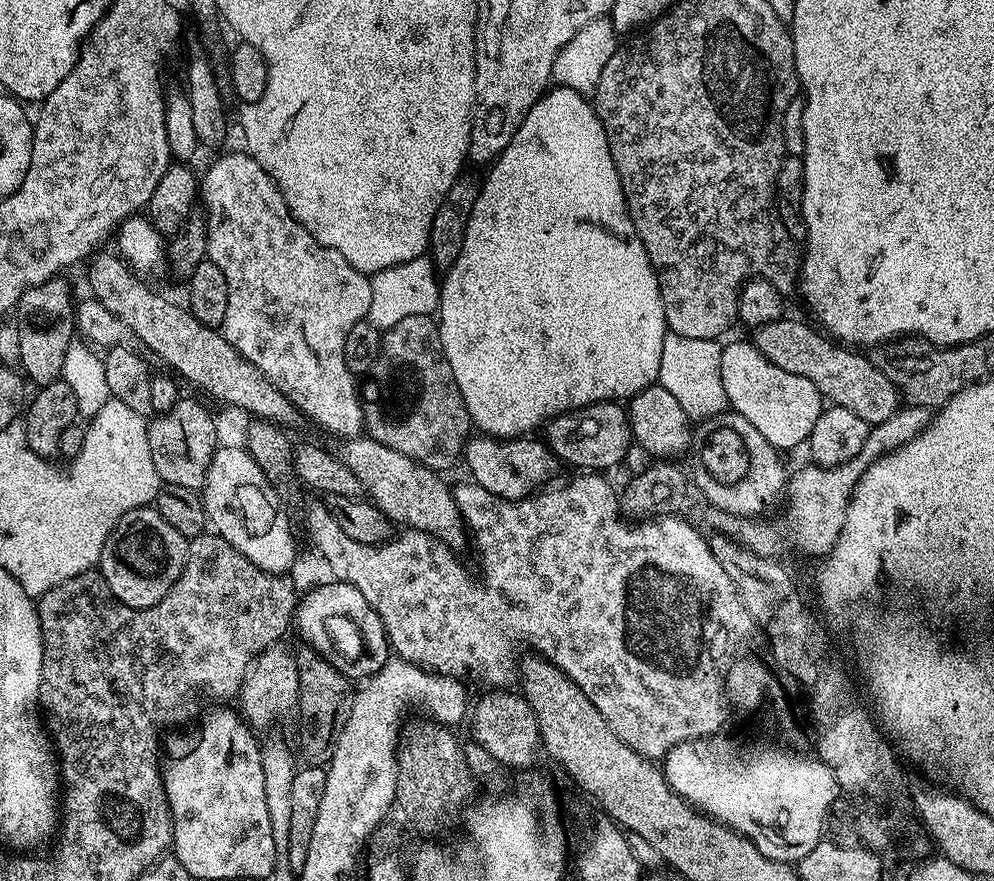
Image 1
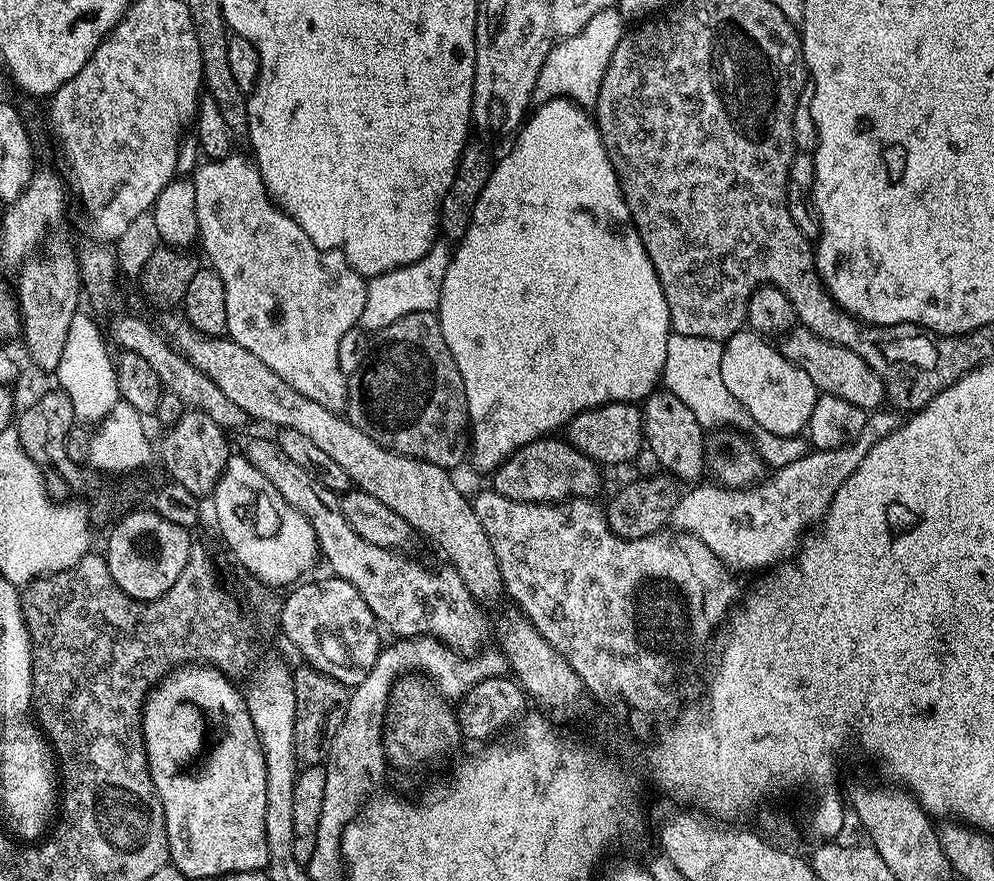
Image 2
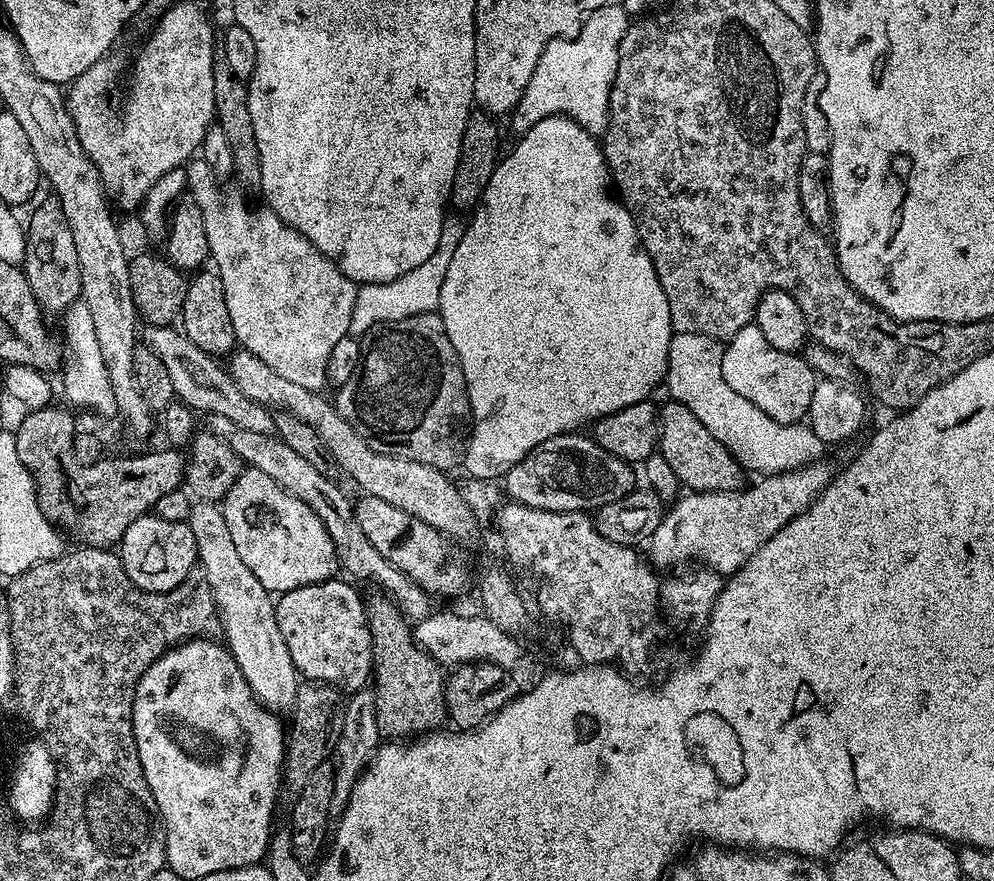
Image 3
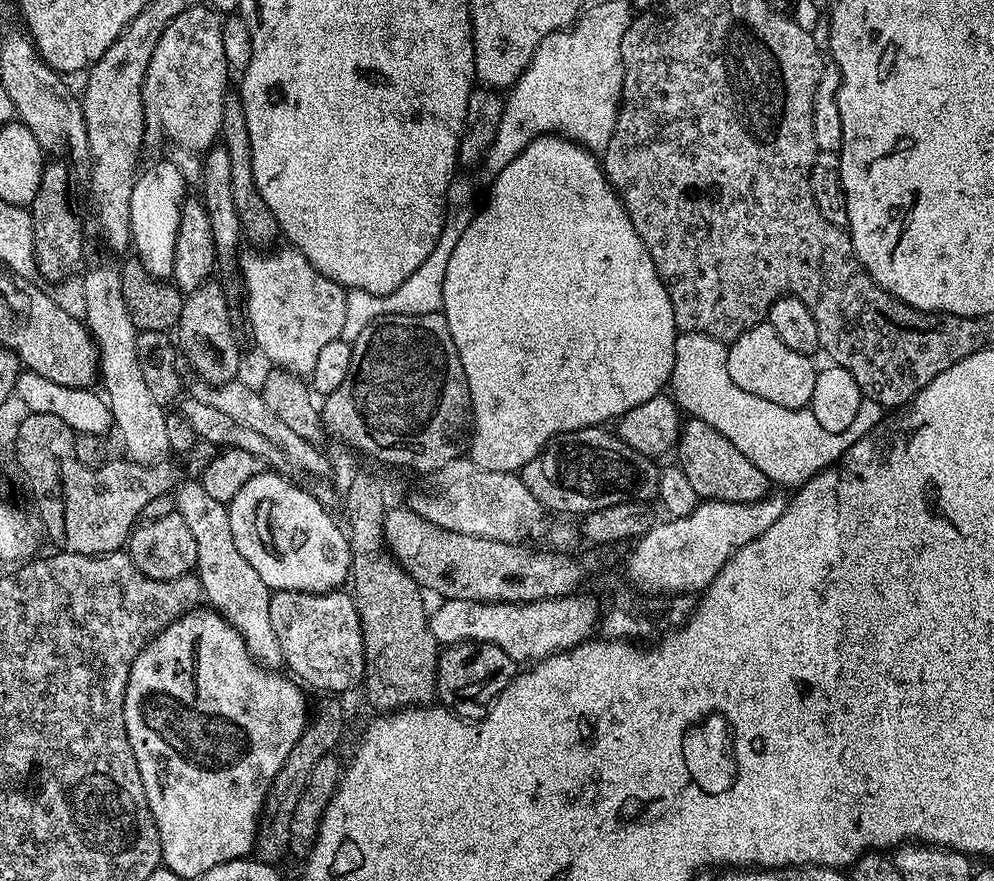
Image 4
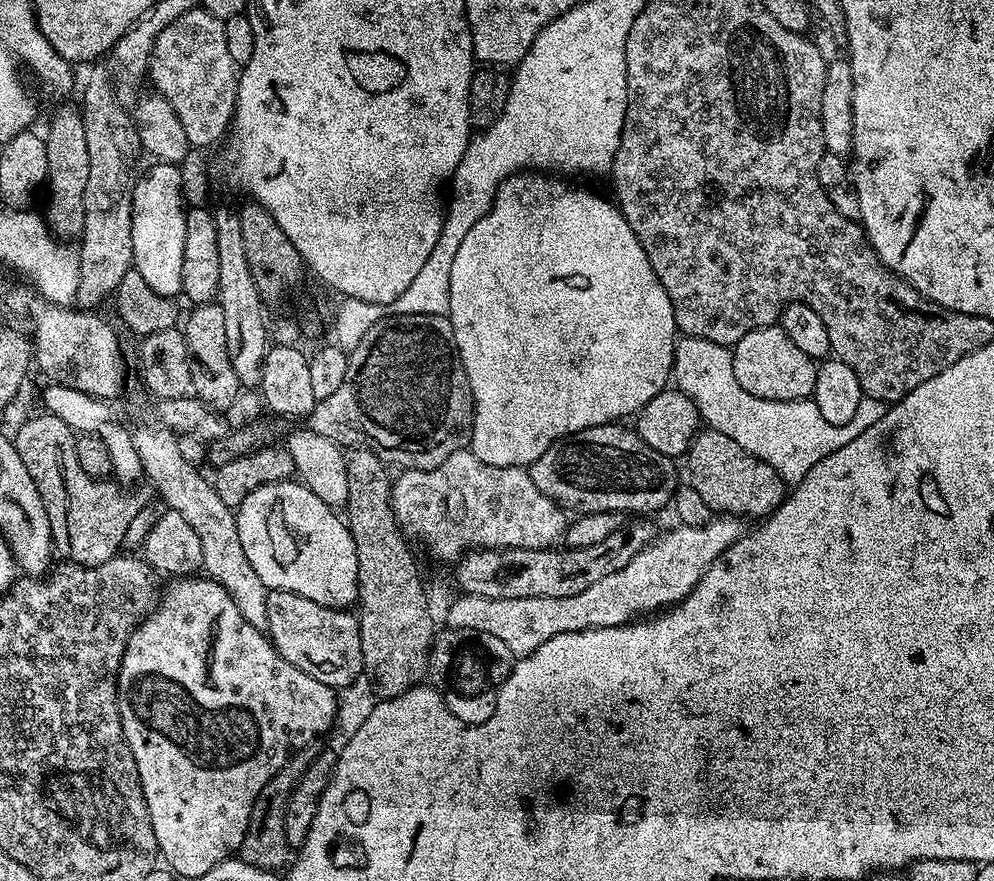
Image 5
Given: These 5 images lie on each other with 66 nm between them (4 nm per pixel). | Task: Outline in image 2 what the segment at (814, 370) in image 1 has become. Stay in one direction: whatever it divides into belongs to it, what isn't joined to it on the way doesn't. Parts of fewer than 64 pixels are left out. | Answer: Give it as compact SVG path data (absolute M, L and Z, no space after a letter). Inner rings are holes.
M803 326L784 333L778 347L787 360L794 362L798 370L803 370L810 377L810 382L814 382L821 393L837 396L865 410L879 409L883 405L880 403L885 403L884 379L870 370L870 366L866 366L866 362L858 358L854 350L846 350L846 346L838 346Z

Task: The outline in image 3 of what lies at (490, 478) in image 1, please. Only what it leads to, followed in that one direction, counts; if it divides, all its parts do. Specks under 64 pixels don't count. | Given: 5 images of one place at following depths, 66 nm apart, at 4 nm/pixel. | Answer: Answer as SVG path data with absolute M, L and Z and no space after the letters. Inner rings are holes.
M569 434L566 436L555 436L536 447L535 452L526 454L522 462L510 466L510 470L502 478L502 488L508 492L513 501L525 504L538 510L550 510L551 512L588 512L606 506L610 502L618 502L630 491L628 479L634 472L633 465L627 460L610 454L591 435Z

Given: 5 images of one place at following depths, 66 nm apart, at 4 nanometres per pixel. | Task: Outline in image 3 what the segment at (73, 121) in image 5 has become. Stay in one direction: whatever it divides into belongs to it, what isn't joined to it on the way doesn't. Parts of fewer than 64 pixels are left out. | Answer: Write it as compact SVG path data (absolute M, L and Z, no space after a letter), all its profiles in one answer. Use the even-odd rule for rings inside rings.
M55 198L44 200L26 220L26 239L24 242L24 262L22 271L30 282L30 290L45 313L67 312L80 294L80 263L78 249L74 247L74 234L70 230L70 222L66 222L66 214L60 201Z

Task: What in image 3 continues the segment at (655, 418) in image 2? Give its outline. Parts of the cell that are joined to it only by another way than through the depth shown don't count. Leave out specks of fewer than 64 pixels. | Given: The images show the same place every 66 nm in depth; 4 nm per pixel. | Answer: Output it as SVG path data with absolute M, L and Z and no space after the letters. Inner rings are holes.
M669 399L665 408L661 407L658 412L658 452L659 455L670 462L674 474L678 474L681 485L685 489L694 492L734 492L745 487L745 469L741 467L739 461L732 456L727 446L723 445L718 438L710 434L709 430L679 401Z

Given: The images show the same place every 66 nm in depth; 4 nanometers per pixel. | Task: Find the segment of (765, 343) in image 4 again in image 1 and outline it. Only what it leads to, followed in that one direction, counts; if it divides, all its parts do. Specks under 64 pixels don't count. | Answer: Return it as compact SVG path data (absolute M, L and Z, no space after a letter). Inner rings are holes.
M752 342L723 345L721 378L729 405L777 450L796 448L799 444L801 447L807 441L822 411L822 397L810 378L774 366L774 362L766 359Z

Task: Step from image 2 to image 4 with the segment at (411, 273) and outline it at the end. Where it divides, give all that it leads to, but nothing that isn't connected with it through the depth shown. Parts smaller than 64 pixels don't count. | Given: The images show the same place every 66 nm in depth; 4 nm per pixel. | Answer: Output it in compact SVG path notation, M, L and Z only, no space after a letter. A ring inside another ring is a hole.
M453 179L448 185L444 229L434 250L430 250L430 258L426 258L426 262L422 262L422 266L418 266L418 270L414 270L414 274L410 274L410 278L406 278L406 282L402 282L402 286L398 286L398 290L394 290L389 296L375 296L357 288L348 292L346 322L342 322L341 340L349 342L356 340L358 334L362 334L362 330L366 330L366 326L370 326L370 322L374 322L380 316L417 316L443 309L442 286L446 282L446 262L450 262L450 254L454 254L454 246L458 246L458 238L462 238L466 226L470 226L474 215L472 188L466 181L460 179Z

